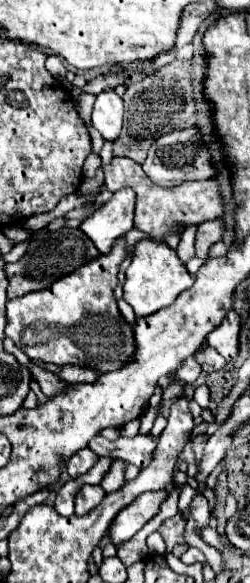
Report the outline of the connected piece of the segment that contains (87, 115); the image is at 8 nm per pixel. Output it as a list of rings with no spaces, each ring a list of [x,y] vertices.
[[[82,94],[77,99],[77,112],[84,123],[88,123],[91,120],[95,100],[96,96],[92,94]]]

